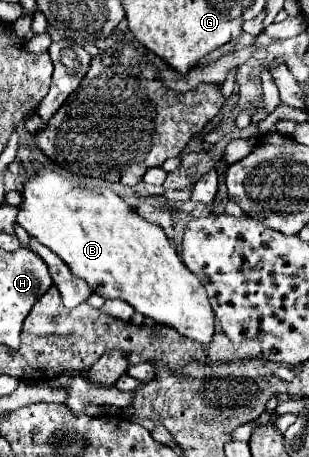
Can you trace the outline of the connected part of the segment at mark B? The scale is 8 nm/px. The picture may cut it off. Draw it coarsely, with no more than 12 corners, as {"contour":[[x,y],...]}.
{"contour":[[38,168],[16,222],[102,298],[200,344],[214,312],[158,224]]}

